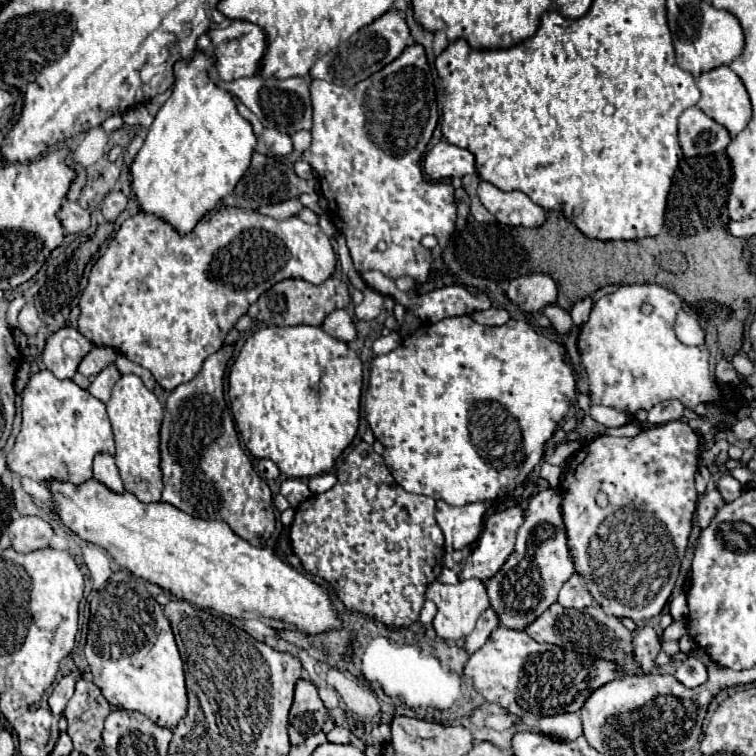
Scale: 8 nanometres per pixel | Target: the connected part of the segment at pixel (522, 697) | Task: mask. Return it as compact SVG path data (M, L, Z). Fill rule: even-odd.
M497 627L489 641L475 651L465 675L473 679L473 687L489 701L497 703L517 717L551 717L559 713L575 713L583 707L593 691L605 683L625 677L625 671L615 661L593 659L575 651L561 651L557 645L533 641L525 631Z

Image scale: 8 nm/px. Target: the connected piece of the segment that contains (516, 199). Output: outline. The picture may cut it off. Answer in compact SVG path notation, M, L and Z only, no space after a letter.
M479 183L479 199L487 207L489 213L497 217L499 223L509 227L539 227L545 223L545 209L533 203L525 193L511 191L505 193L491 183Z

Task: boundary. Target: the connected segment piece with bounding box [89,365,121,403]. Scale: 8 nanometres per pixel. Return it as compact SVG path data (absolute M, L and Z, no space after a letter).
M115 365L105 367L105 369L93 379L93 383L89 385L89 393L91 393L93 397L97 397L99 401L107 403L109 397L111 397L113 385L119 381L119 375L121 375L121 373L119 373L119 369L117 369Z

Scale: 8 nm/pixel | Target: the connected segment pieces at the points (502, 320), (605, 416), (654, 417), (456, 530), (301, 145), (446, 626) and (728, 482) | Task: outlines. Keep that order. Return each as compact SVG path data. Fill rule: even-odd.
M489 309L489 311L479 311L471 315L477 323L481 325L505 325L509 321L509 313L505 309Z
M591 405L587 415L605 427L621 427L635 419L633 414L623 413L617 409L605 409L605 407L597 407L597 405Z
M663 401L663 403L657 403L655 407L649 409L647 423L649 425L663 425L663 423L669 423L669 421L675 421L681 417L683 417L683 405L679 401Z
M439 499L435 519L445 539L447 541L451 539L453 549L463 549L465 545L471 545L479 537L483 515L485 515L483 503L467 503L463 507L455 507Z
M297 131L297 133L291 135L291 139L293 139L293 147L299 153L303 153L311 145L311 133L309 131Z
M467 579L457 585L443 585L439 581L433 581L429 585L425 597L437 605L437 615L433 619L433 627L435 627L437 635L447 641L459 641L463 637L471 635L479 615L489 607L489 597L487 597L485 585L479 579Z
M723 473L721 479L717 481L717 491L721 493L725 503L731 503L731 501L735 501L741 495L743 485L737 479L733 479L729 473Z

